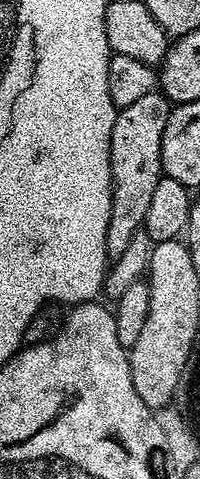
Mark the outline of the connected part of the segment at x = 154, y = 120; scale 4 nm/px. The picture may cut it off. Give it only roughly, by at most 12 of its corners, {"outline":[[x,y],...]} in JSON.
{"outline":[[154,89],[118,108],[108,260],[128,248],[164,178],[172,106]]}

